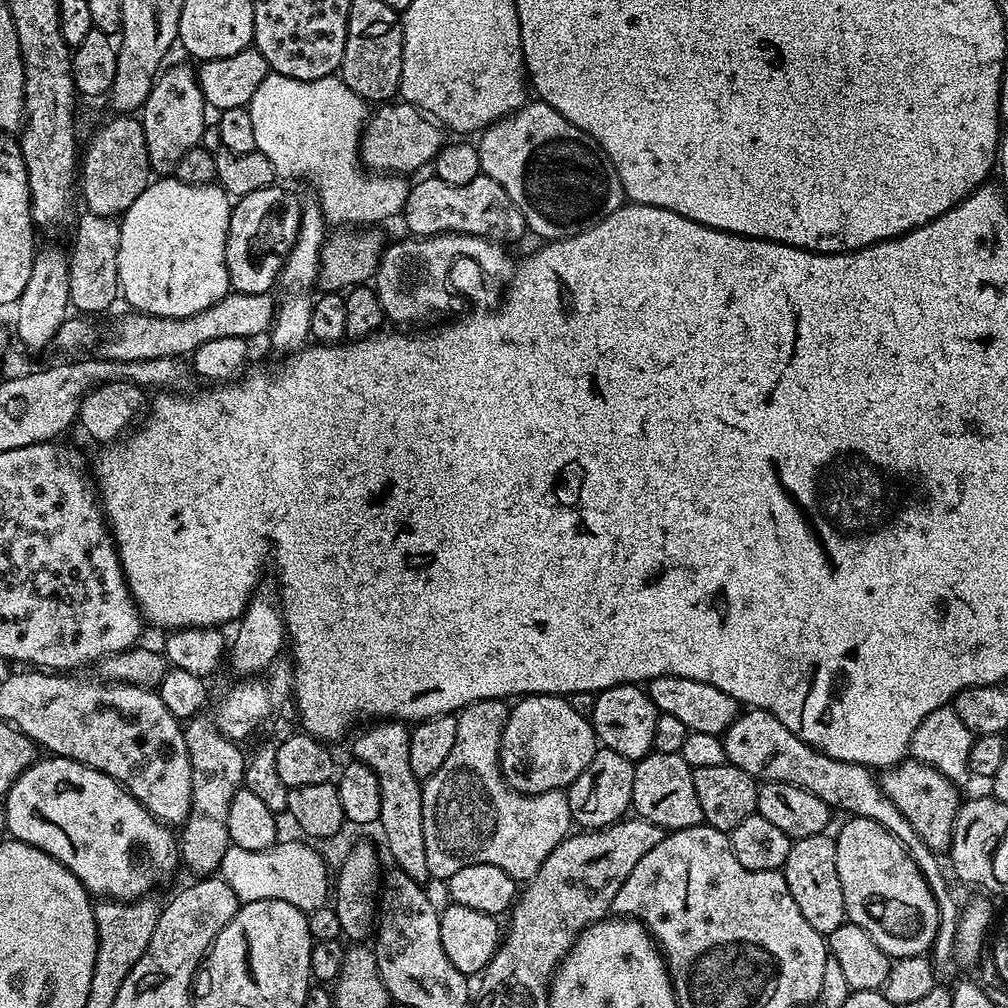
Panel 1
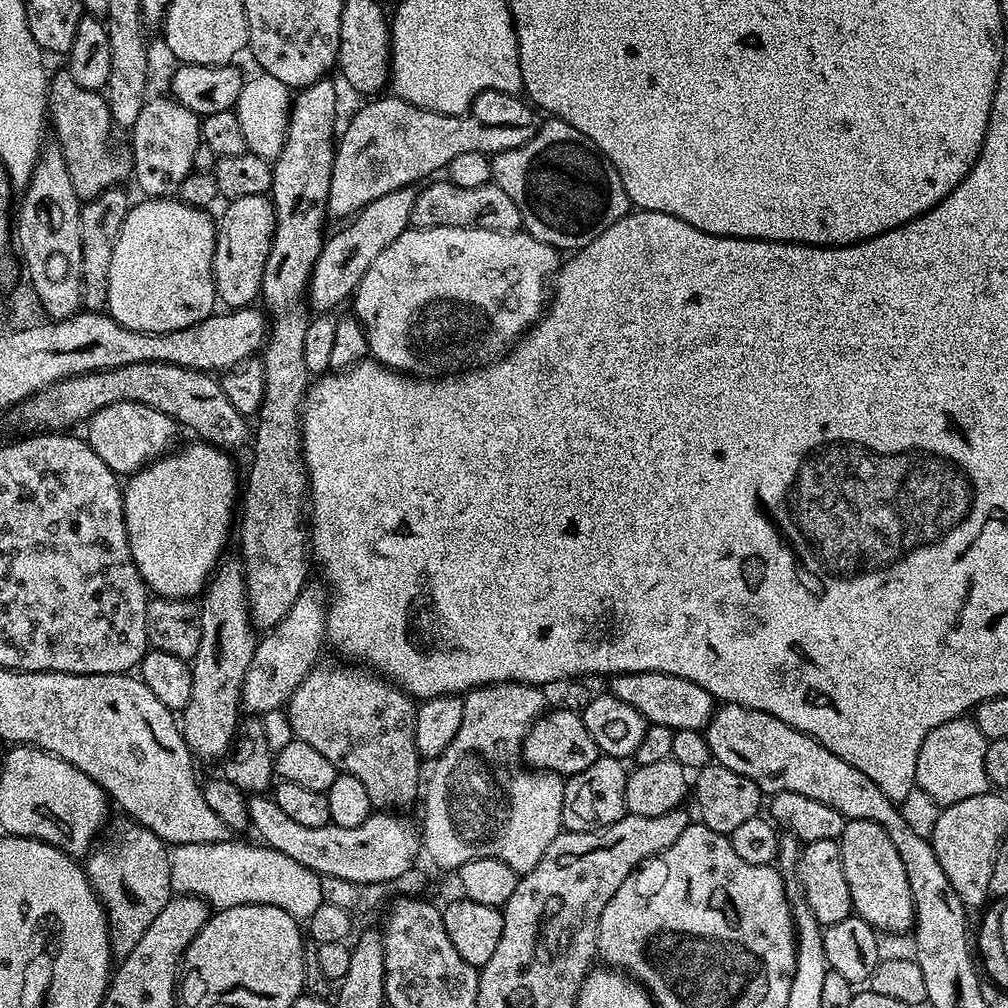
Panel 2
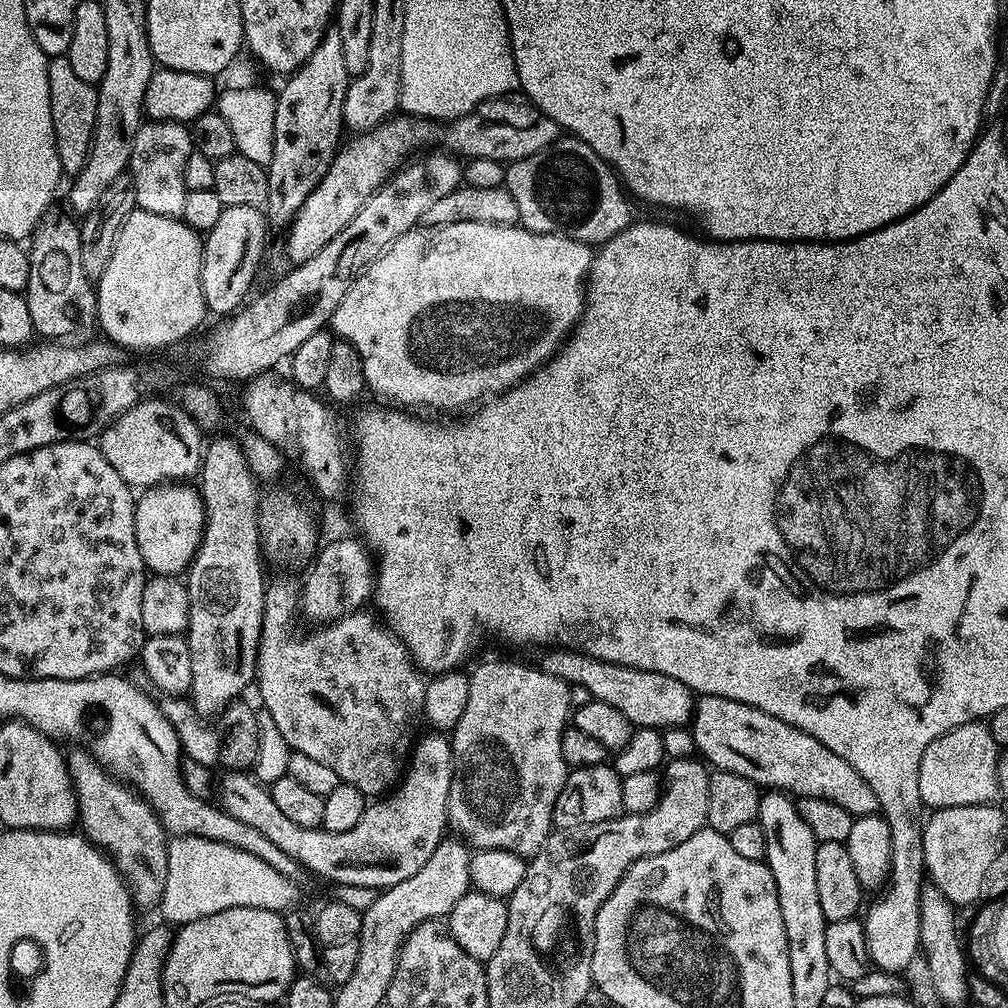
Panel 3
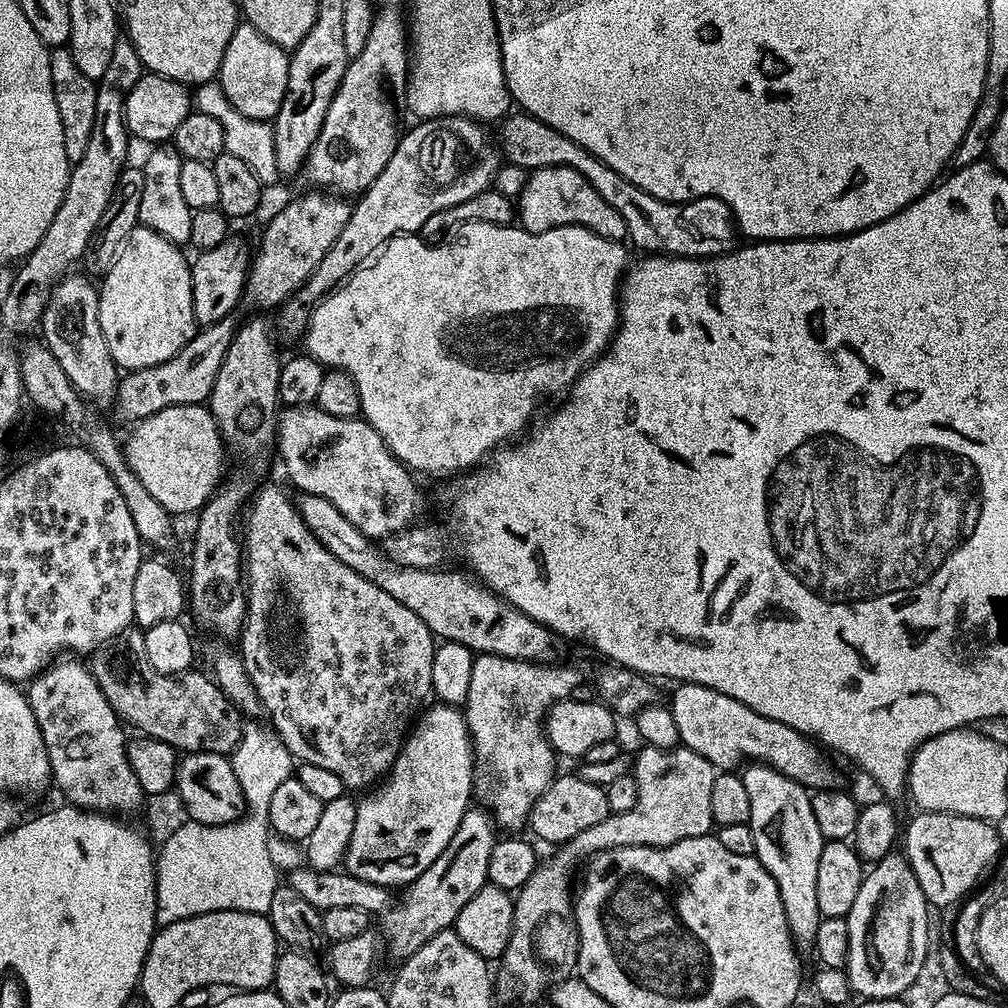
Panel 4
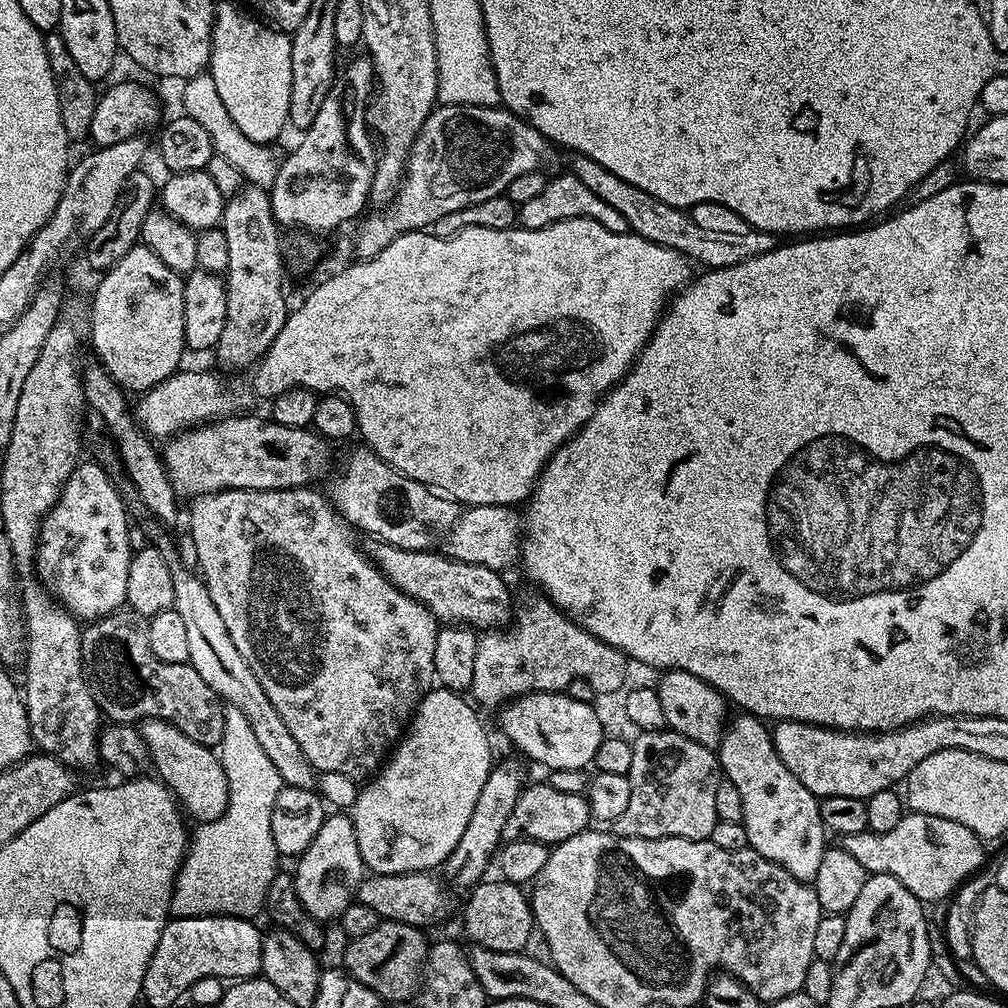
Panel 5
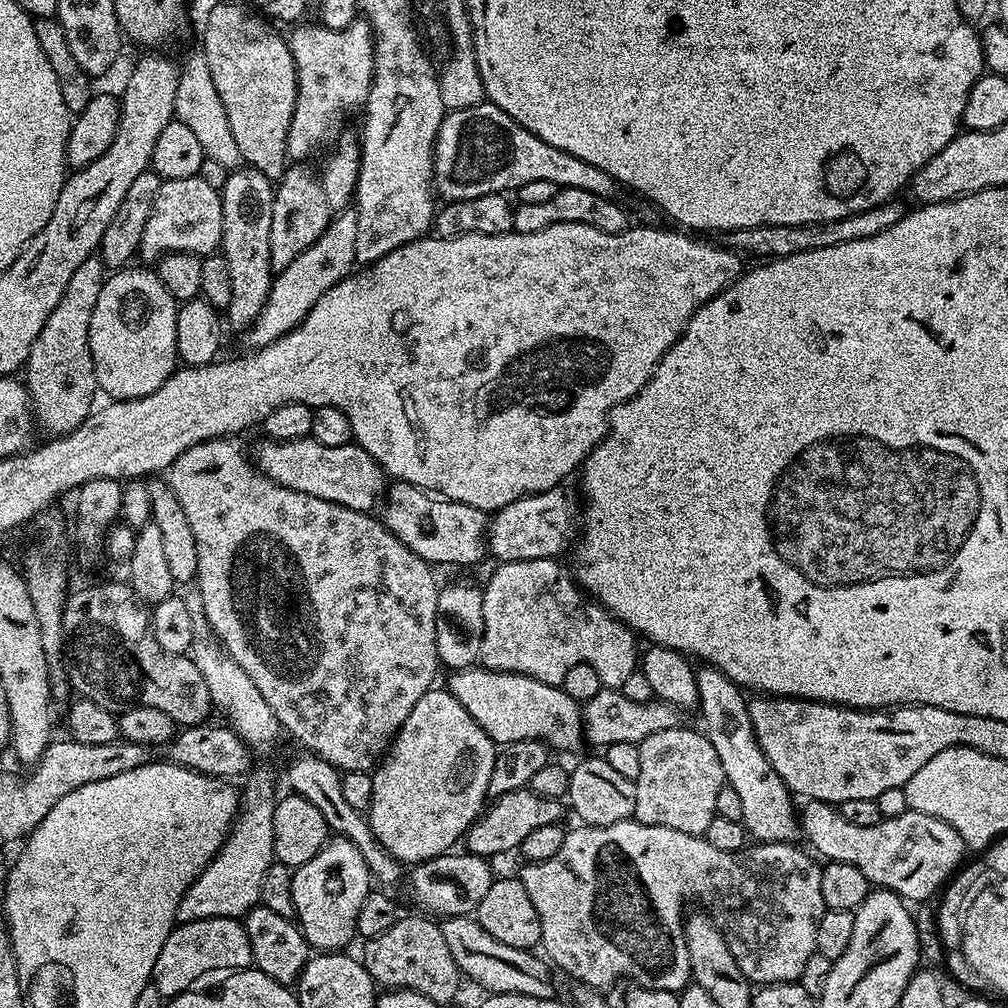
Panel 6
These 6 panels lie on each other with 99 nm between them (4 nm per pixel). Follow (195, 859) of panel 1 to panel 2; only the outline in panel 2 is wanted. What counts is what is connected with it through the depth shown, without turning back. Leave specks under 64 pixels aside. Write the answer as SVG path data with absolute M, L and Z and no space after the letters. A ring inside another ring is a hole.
M225 559L212 573L198 604L202 642L198 646L198 654L190 661L194 687L190 692L190 702L182 713L184 741L197 761L216 759L219 761L229 751L227 748L231 746L232 739L236 736L236 715L242 712L240 695L246 678L246 670L250 666L258 643L252 617L248 615L248 592L244 588L244 569L239 559L227 560Z

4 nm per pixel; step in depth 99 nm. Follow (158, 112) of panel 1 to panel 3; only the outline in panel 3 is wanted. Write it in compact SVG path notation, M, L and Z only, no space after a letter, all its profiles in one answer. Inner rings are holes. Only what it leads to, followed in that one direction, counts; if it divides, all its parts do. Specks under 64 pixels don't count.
M148 120L141 123L132 139L132 157L128 163L139 211L180 217L189 192L184 181L184 171L193 151L192 134L187 123L178 120Z

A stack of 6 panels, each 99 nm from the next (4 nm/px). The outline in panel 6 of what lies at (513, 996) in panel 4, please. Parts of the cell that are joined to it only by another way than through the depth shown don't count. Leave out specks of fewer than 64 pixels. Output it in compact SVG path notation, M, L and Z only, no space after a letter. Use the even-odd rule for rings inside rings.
M677 726L658 730L641 742L641 772L636 781L636 815L638 822L650 826L670 826L682 834L703 836L706 826L716 817L718 790L726 783L722 762L703 731Z

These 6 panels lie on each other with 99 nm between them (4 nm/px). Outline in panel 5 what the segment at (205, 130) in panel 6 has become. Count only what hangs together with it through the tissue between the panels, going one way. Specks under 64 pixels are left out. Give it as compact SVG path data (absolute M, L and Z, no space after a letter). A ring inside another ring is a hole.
M208 74L190 77L183 88L183 115L194 118L194 122L201 124L206 129L206 134L210 134L213 153L226 158L226 162L237 167L238 172L244 176L249 185L271 189L274 178L278 178L281 161L281 157L276 156L274 150L276 148L267 144L255 144L250 138L246 138L246 134L242 134L242 131L238 130L237 123L230 118L225 103L218 96L217 87L214 86L214 78Z

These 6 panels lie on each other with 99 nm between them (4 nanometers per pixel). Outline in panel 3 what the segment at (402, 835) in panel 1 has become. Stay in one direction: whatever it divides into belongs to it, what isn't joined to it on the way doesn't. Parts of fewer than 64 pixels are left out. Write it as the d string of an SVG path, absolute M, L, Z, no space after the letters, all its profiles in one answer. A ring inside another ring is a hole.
M276 580L267 585L264 590L264 613L262 614L262 630L260 631L260 645L258 646L258 658L256 659L255 683L260 684L260 700L263 711L274 718L274 726L278 726L278 734L286 738L289 749L294 752L307 754L317 762L326 762L330 770L338 774L341 782L362 790L365 797L376 798L387 793L401 779L406 768L406 761L414 747L414 735L412 731L416 723L421 723L424 710L424 685L425 677L419 668L412 663L412 655L408 653L408 647L403 644L395 632L387 624L381 622L371 611L357 610L349 612L347 616L341 616L338 620L325 623L323 626L316 626L313 632L305 636L296 633L296 616L298 620L298 609L300 607L300 588L292 580Z

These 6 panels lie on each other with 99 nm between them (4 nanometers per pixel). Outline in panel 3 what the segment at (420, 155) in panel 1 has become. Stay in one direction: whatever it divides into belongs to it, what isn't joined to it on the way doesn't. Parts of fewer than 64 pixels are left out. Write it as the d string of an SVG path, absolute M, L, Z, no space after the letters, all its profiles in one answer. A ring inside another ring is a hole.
M512 99L483 100L472 112L445 124L400 114L384 121L379 128L353 135L352 141L345 148L343 145L332 157L332 164L326 170L322 182L314 186L310 198L302 202L292 223L287 225L285 232L288 233L284 236L284 256L289 260L287 263L295 266L306 262L306 258L314 258L314 254L318 254L318 250L322 250L322 246L334 238L334 234L342 234L350 218L354 218L354 214L366 206L366 202L394 175L397 168L417 150L435 145L432 144L435 140L440 143L437 145L457 157L474 160L490 158L507 166L516 160L530 158L530 154L538 154L538 150L561 139L562 130L549 116L542 114L542 110L529 104L527 99Z

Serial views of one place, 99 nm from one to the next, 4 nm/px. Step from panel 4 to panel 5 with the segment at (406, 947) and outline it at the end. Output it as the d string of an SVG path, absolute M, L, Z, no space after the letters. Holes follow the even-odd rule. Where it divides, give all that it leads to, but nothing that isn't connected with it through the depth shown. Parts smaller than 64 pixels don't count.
M504 760L501 764L499 761L489 770L489 777L486 778L482 790L479 791L470 822L467 823L462 838L458 838L458 846L454 846L454 850L442 865L443 875L445 877L448 875L452 879L453 889L456 887L468 890L485 879L484 871L487 870L491 860L493 863L504 840L506 818L510 818L510 810L514 810L514 802L518 802L520 793L525 787L524 768L516 760Z

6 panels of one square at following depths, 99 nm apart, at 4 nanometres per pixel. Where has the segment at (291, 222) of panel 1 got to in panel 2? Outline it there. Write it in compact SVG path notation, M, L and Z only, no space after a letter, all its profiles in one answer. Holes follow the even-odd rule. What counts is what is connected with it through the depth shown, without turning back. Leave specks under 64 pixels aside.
M251 196L227 201L223 205L224 213L216 220L216 245L212 259L212 277L216 283L216 299L225 309L235 310L249 307L252 299L260 296L262 274L266 270L266 258L270 254L270 246L276 229L276 211L268 196Z

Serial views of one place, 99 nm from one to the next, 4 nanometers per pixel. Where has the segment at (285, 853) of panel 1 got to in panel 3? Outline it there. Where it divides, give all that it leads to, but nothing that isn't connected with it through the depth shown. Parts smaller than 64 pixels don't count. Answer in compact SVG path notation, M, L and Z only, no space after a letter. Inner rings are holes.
M172 836L166 854L166 884L158 905L167 923L189 924L203 916L231 908L261 908L285 913L297 903L297 883L266 866L262 858L201 836Z

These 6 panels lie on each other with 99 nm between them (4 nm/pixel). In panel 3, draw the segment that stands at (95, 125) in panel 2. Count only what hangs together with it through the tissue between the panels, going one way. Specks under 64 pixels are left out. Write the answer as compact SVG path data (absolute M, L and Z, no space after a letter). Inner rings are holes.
M67 55L53 56L48 62L48 82L50 84L50 114L54 122L54 142L58 150L60 171L64 174L75 174L82 170L92 145L94 122L98 114L96 88L82 82L74 74Z

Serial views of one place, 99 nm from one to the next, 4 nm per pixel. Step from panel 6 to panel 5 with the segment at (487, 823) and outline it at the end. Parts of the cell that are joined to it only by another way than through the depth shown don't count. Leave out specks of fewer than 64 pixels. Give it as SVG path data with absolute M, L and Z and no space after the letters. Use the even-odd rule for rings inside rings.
M551 782L529 783L520 793L518 802L514 802L514 810L510 810L510 818L506 818L504 840L533 840L555 846L566 842L566 838L574 838L574 834L589 831L592 823L592 811L583 795L554 790Z

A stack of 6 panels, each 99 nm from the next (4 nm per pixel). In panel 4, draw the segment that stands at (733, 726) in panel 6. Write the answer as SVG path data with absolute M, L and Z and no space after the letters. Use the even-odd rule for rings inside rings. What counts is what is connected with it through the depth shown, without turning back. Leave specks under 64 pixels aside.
M752 762L745 768L748 769L743 769L739 775L750 797L755 857L768 871L770 878L774 878L778 892L782 894L786 920L797 949L811 949L822 919L818 910L818 858L826 841L814 819L809 789L768 764Z

